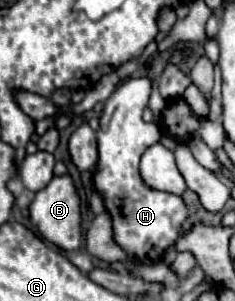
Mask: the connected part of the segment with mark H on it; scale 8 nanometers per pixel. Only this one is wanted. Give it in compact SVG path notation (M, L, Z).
M130 77L104 101L100 129L96 131L100 159L94 183L104 197L108 213L112 215L116 243L132 261L140 263L158 263L164 251L182 235L182 223L188 219L186 205L178 195L146 187L138 173L142 153L160 141L158 125L144 123L142 119L150 91L150 77Z

